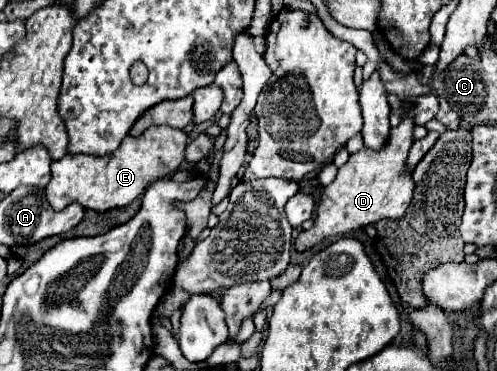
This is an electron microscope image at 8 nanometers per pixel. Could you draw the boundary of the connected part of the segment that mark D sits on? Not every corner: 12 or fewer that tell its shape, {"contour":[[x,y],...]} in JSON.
{"contour":[[413,106],[385,148],[361,148],[321,192],[299,252],[381,218],[413,196]]}

